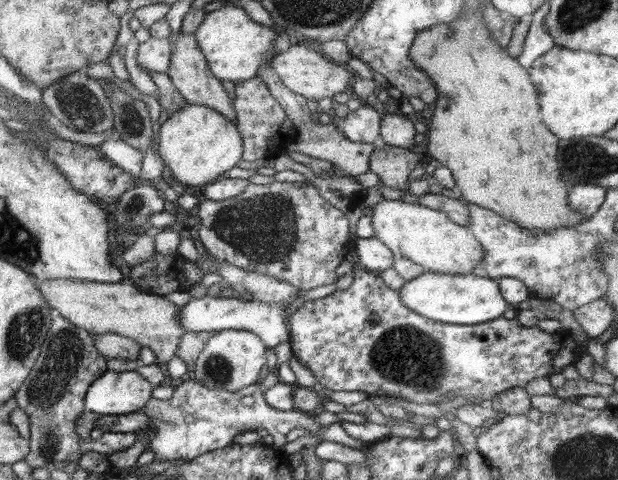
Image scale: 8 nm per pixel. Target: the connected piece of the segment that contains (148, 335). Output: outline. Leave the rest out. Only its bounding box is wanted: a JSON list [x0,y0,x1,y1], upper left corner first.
[39,266,184,364]

